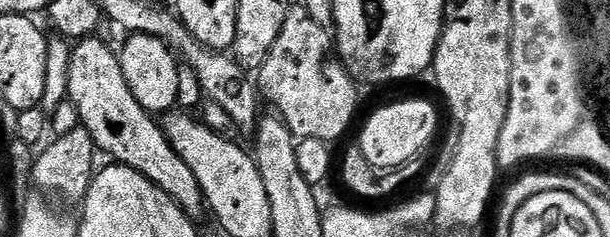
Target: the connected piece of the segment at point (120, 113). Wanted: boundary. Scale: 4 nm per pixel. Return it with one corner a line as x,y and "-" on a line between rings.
97,36
83,38
72,47
68,101
75,104
80,125
84,126
87,132
91,132
93,142
102,155
110,154
113,157
110,159
114,163
129,166
135,172
147,176
147,180
151,180
151,184
155,184
163,192
167,192
171,196
171,200
175,200
175,204
179,204
179,208
187,217
194,220
200,219
200,214
206,213
207,207
203,192
199,188
199,180
195,180
195,172
191,172
191,168
187,168
187,164
183,164
183,160
179,160
175,148
171,148
171,144
165,139
164,129
159,125
158,119
154,115
148,114
139,104
139,100
135,100
135,96
131,96
131,88
127,88
127,80
123,76
121,59
115,53
114,47
112,50
107,43
100,42
99,39
100,37

